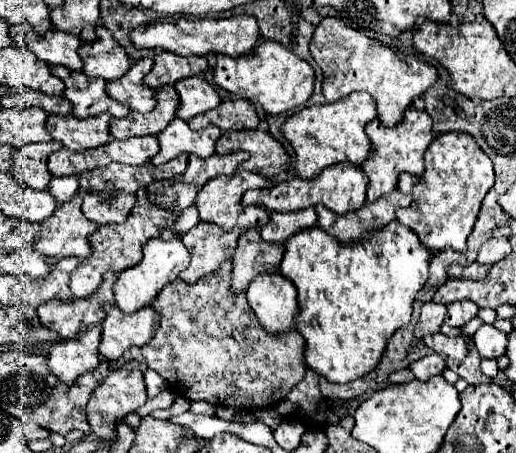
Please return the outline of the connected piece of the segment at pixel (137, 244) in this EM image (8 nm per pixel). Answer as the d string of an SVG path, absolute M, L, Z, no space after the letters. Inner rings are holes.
M137 190L137 204L131 210L129 218L125 224L107 224L99 226L99 230L89 238L93 246L93 254L79 264L79 268L71 274L71 292L75 298L87 298L101 286L101 278L105 272L115 272L121 274L121 270L127 270L129 266L137 266L141 262L141 248L147 240L151 238L161 238L161 240L173 240L181 238L181 234L175 232L175 222L177 214L169 214L169 210L161 210L161 206L149 204L149 194L145 190Z

